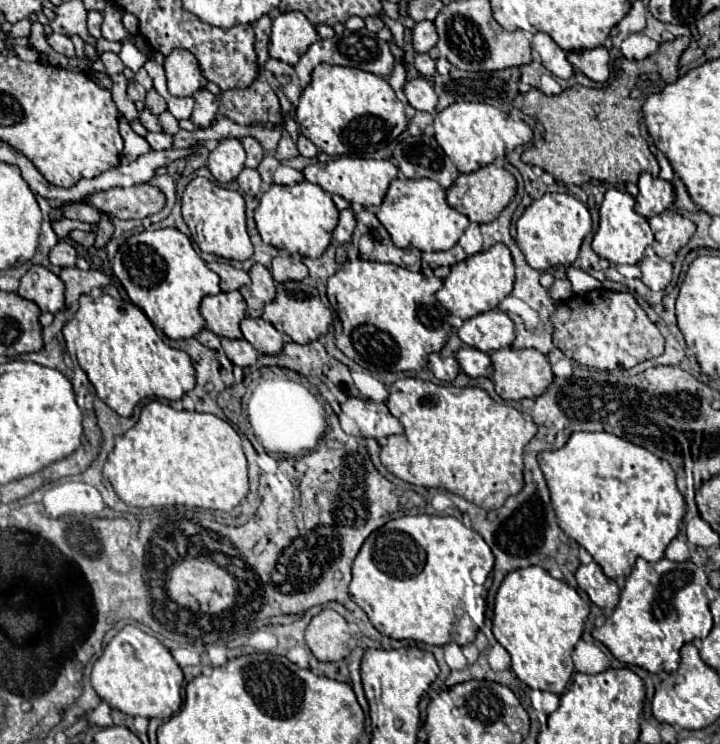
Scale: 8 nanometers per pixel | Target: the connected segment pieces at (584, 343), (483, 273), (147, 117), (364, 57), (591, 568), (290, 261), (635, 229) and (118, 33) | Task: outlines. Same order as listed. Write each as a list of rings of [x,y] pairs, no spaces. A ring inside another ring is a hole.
[[[594,289],[584,295],[574,295],[558,303],[550,321],[554,325],[552,341],[568,359],[602,371],[630,369],[636,363],[664,353],[662,333],[628,291]]]
[[[498,243],[482,253],[476,253],[472,257],[466,257],[464,261],[452,265],[450,275],[444,279],[444,287],[436,293],[436,297],[452,315],[466,321],[474,315],[496,309],[498,303],[506,295],[510,295],[512,287],[514,287],[514,261],[510,257],[510,249],[506,249],[506,245],[502,245],[502,243]]]
[[[144,109],[142,113],[140,113],[140,121],[142,121],[142,125],[148,129],[148,131],[162,131],[162,127],[160,127],[160,123],[158,123],[158,117],[156,115],[152,115],[148,109]]]
[[[344,29],[340,35],[334,35],[332,39],[318,39],[316,43],[312,43],[310,49],[294,65],[294,71],[296,71],[296,77],[298,77],[302,89],[306,89],[306,85],[310,83],[312,69],[320,63],[330,63],[330,65],[340,65],[340,67],[356,67],[356,69],[370,71],[380,77],[388,77],[392,71],[392,65],[394,65],[394,57],[390,53],[388,43],[378,39],[376,33],[370,33],[368,29],[360,29],[360,31]]]
[[[598,563],[580,565],[576,571],[576,581],[582,591],[588,593],[590,601],[602,609],[614,609],[620,599],[620,589],[614,579],[606,577]]]
[[[290,255],[290,257],[276,257],[272,261],[272,277],[280,283],[284,281],[302,281],[306,275],[308,275],[308,269],[306,265],[302,263],[300,257],[296,255]]]
[[[608,189],[604,195],[604,201],[600,205],[600,227],[592,241],[594,253],[598,257],[608,259],[614,265],[618,265],[618,263],[634,265],[644,257],[644,251],[648,245],[652,245],[652,241],[654,241],[654,233],[650,231],[646,217],[642,217],[634,211],[634,197],[626,191]]]
[[[108,1],[106,9],[104,9],[104,23],[102,23],[102,37],[108,41],[122,41],[128,33],[122,27],[122,9],[114,3]]]

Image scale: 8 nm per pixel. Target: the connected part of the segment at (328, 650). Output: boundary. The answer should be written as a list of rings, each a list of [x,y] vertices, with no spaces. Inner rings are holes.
[[[334,609],[320,611],[306,629],[306,643],[320,661],[342,661],[350,653],[348,641],[348,623]]]

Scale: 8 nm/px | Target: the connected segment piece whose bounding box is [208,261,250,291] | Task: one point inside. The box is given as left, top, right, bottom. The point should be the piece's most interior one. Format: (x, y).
(231, 278)

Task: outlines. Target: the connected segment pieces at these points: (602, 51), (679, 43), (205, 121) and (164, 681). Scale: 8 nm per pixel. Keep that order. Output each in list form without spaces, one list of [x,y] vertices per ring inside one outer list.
[[[596,47],[590,51],[572,51],[568,53],[568,61],[584,75],[588,75],[592,81],[606,81],[610,75],[610,55],[606,47]]]
[[[677,37],[659,45],[656,53],[657,71],[666,83],[673,83],[678,79],[679,59],[688,45],[687,37]]]
[[[200,89],[198,93],[194,93],[194,111],[192,111],[192,121],[200,127],[208,127],[212,123],[212,119],[218,115],[218,105],[220,99],[216,95],[212,95],[208,89]]]
[[[126,625],[106,645],[102,657],[92,667],[90,681],[102,701],[126,715],[168,719],[182,705],[182,669],[156,637],[144,633],[136,625]]]

